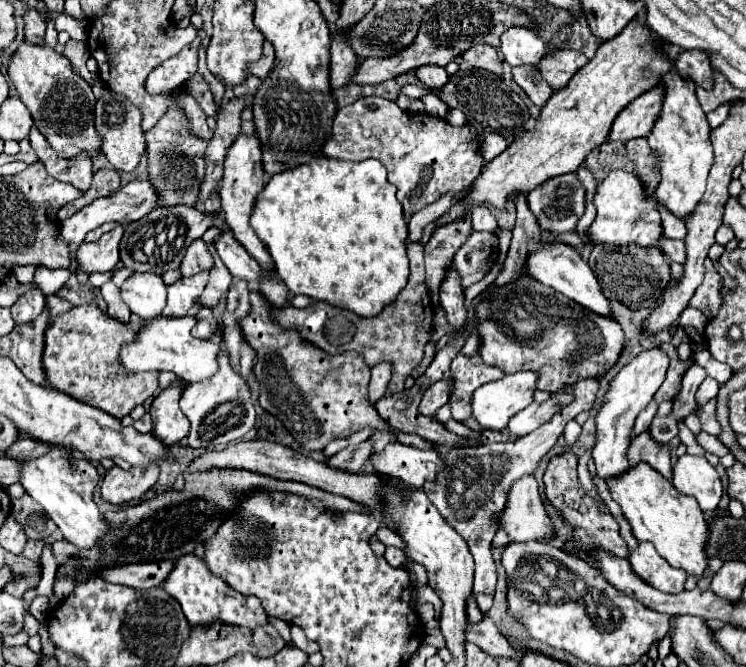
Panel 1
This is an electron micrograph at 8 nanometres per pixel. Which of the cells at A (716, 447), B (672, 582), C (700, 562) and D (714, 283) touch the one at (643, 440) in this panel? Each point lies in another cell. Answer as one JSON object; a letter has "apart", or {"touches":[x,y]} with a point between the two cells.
{"A":"apart","B":"apart","C":{"touches":[651,468]},"D":"apart"}

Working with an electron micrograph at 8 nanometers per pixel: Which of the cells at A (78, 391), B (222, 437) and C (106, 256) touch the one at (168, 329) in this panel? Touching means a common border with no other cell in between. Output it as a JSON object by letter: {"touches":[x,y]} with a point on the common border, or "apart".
{"A":{"touches":[119,359]},"B":{"touches":[213,373]},"C":"apart"}

